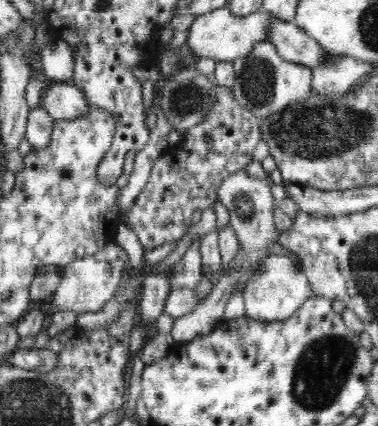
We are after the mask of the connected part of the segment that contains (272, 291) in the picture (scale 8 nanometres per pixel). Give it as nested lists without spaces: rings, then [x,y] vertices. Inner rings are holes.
[[[270,253],[262,261],[260,273],[256,273],[241,293],[244,297],[245,313],[258,321],[282,321],[296,313],[302,304],[314,296],[308,278],[303,272],[299,258]]]

